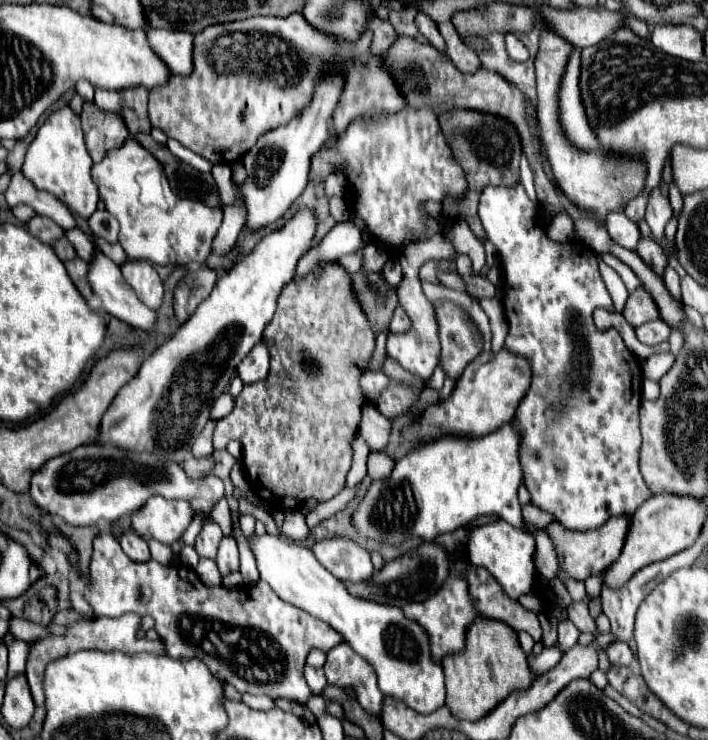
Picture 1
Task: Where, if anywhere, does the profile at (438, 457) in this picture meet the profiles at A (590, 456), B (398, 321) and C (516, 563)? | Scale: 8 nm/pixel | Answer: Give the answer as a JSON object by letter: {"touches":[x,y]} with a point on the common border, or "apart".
{"A":{"touches":[518,450]},"B":"apart","C":{"touches":[512,525]}}

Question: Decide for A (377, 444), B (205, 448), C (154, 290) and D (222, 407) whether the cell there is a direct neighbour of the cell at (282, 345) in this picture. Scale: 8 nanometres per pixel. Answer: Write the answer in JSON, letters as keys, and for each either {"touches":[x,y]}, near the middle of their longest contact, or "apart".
{"A":{"touches":[360,415]},"B":{"touches":[213,434]},"C":"apart","D":{"touches":[229,412]}}

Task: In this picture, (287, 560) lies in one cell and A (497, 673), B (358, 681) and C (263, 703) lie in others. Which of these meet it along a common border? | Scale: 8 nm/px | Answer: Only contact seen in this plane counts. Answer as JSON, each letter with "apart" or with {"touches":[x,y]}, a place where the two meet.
{"A":{"touches":[444,681]},"B":{"touches":[370,664]},"C":"apart"}

